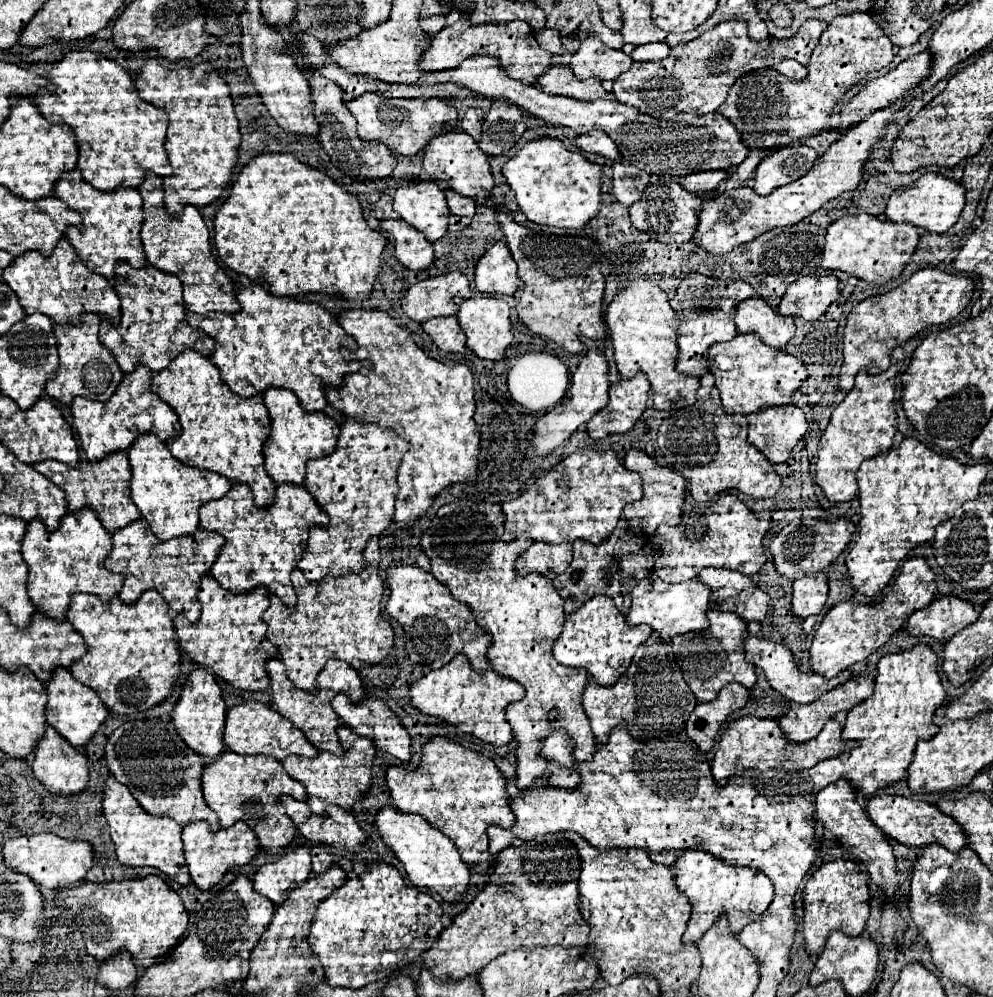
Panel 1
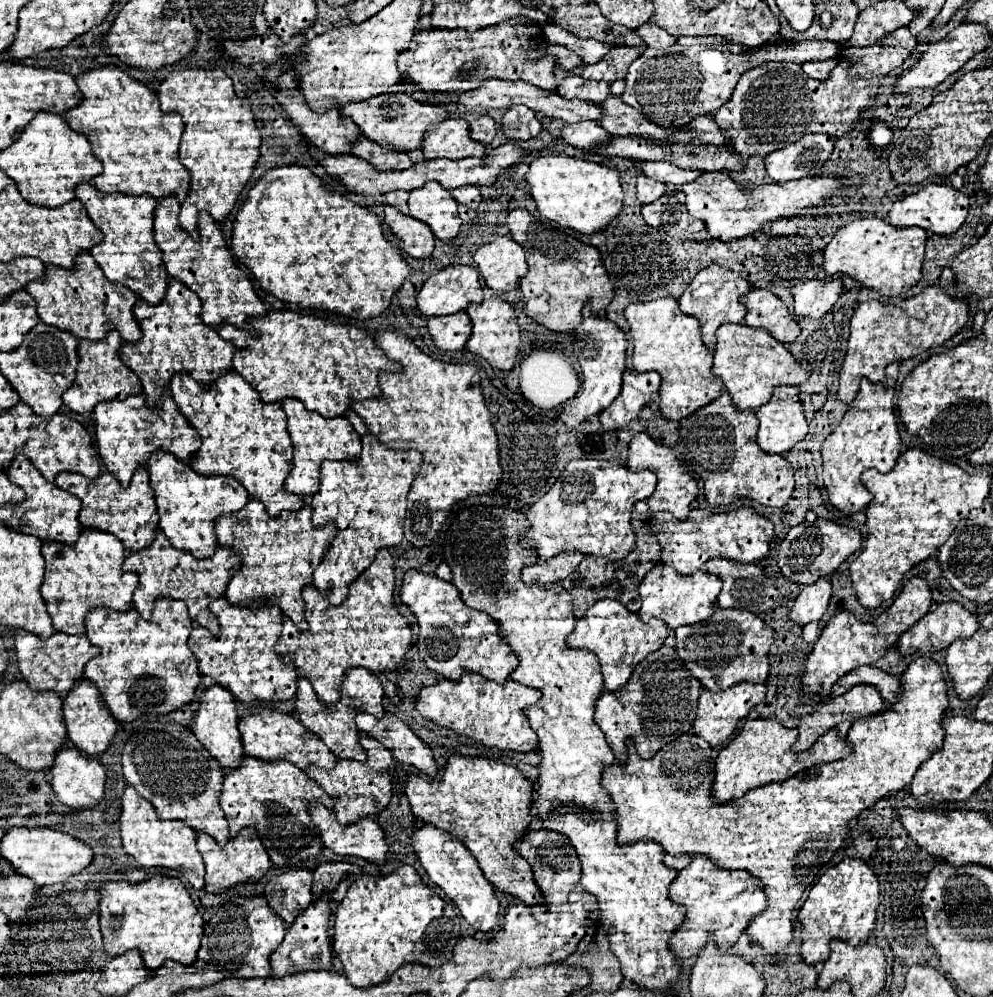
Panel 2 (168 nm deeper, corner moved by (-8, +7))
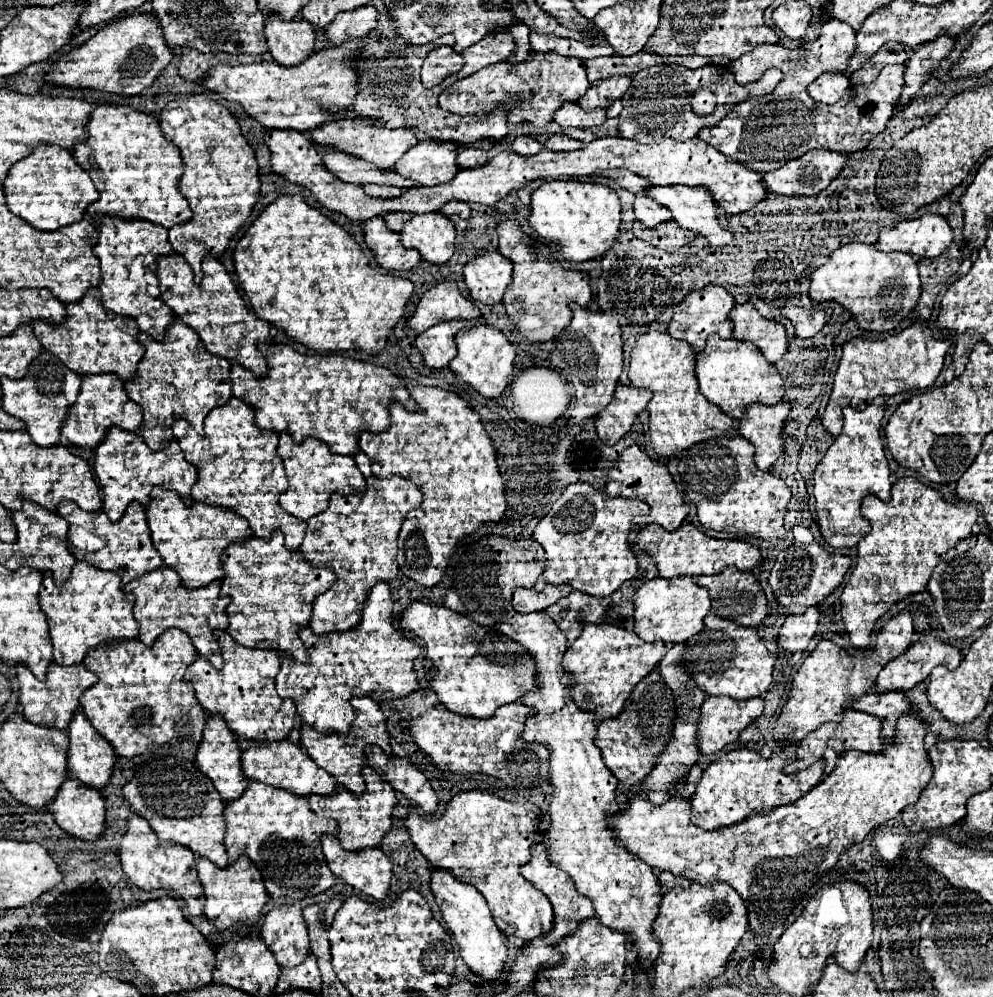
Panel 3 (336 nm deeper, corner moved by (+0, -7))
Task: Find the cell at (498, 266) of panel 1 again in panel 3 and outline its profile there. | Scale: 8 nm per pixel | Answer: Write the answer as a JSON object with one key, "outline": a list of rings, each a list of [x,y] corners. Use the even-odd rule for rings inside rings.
{"outline":[[[498,251],[484,253],[464,265],[466,291],[474,301],[494,305],[502,301],[502,295],[512,279],[512,263]]]}

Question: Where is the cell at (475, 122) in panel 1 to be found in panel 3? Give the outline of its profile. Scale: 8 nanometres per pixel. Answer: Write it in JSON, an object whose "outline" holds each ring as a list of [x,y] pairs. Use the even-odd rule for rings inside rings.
{"outline":[[[460,147],[458,159],[456,159],[456,165],[460,169],[464,169],[464,167],[482,167],[484,163],[488,163],[488,157],[486,157],[484,149],[480,149],[480,147]]]}

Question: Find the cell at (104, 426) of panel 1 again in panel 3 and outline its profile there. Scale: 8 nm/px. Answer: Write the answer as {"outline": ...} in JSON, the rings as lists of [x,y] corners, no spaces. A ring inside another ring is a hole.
{"outline":[[[112,427],[106,433],[106,441],[96,449],[94,471],[104,495],[104,513],[112,523],[116,523],[124,515],[126,507],[134,501],[148,507],[148,503],[152,501],[150,497],[152,487],[164,487],[164,489],[176,491],[184,503],[188,505],[194,503],[190,497],[190,489],[196,483],[198,473],[196,473],[196,467],[184,459],[184,453],[180,451],[178,441],[172,441],[162,451],[150,451],[144,439],[140,439],[140,435]]]}

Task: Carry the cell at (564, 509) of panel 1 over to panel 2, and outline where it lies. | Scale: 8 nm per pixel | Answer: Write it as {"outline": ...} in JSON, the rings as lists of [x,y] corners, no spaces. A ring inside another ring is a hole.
{"outline":[[[572,459],[550,491],[524,511],[530,529],[522,531],[520,545],[536,549],[540,559],[562,551],[602,555],[610,561],[624,559],[636,547],[630,527],[632,507],[636,501],[650,497],[654,489],[656,475],[652,471],[630,471],[614,461]]]}

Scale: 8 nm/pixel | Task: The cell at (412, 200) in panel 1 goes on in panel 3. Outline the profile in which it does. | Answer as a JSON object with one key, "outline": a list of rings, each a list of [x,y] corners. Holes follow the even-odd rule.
{"outline":[[[442,213],[414,215],[400,233],[406,249],[416,249],[424,261],[436,265],[448,263],[454,255],[454,237],[454,223]]]}

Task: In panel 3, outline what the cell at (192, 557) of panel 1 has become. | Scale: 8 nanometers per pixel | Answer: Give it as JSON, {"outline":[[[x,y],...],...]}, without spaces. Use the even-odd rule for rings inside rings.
{"outline":[[[162,567],[158,571],[150,571],[132,583],[124,585],[124,591],[136,595],[136,605],[134,605],[134,617],[140,623],[140,641],[146,647],[152,647],[154,641],[168,629],[176,627],[184,631],[188,637],[196,639],[198,633],[206,631],[216,631],[216,629],[226,629],[228,627],[228,615],[224,599],[220,597],[220,581],[212,581],[206,587],[200,589],[186,589],[180,585],[180,579],[176,571]]]}

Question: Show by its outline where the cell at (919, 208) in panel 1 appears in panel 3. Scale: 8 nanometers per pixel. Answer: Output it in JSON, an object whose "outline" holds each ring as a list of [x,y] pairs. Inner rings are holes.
{"outline":[[[922,215],[920,219],[900,221],[880,231],[876,247],[880,251],[902,251],[920,259],[938,257],[952,243],[952,229],[942,215]]]}

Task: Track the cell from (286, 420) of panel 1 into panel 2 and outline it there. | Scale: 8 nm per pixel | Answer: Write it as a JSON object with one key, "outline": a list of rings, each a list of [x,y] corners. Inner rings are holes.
{"outline":[[[284,399],[282,409],[288,417],[288,433],[292,437],[294,457],[292,457],[292,471],[288,473],[284,481],[284,489],[296,495],[314,495],[320,485],[320,463],[324,459],[344,461],[344,459],[356,459],[360,455],[360,435],[354,431],[354,427],[348,423],[346,417],[334,417],[324,419],[318,413],[312,413],[300,405],[296,399]]]}

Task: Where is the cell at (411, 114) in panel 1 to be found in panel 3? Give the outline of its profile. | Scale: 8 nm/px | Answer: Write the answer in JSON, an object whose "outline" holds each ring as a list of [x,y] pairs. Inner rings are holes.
{"outline":[[[328,119],[328,123],[322,123],[320,127],[310,131],[310,137],[314,143],[322,147],[332,147],[336,151],[346,151],[352,157],[366,159],[374,163],[378,169],[392,169],[394,163],[412,147],[418,143],[416,135],[412,129],[384,129],[376,127],[370,121],[354,119],[354,121],[344,121],[344,119]]]}

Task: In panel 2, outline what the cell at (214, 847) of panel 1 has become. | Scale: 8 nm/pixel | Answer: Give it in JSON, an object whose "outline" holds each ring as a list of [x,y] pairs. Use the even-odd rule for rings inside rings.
{"outline":[[[244,827],[236,837],[228,839],[228,843],[224,847],[220,847],[208,833],[198,833],[196,847],[204,859],[204,865],[206,865],[204,889],[208,893],[220,893],[240,881],[258,881],[272,867],[270,857],[266,853],[264,845],[260,843],[256,829],[252,829],[252,827]]]}

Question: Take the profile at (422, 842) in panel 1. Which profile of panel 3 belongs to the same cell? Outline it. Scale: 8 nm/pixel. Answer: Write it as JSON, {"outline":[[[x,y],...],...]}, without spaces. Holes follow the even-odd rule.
{"outline":[[[442,869],[432,871],[432,893],[436,897],[446,927],[450,929],[460,947],[460,957],[464,959],[464,963],[470,967],[472,973],[480,975],[484,981],[496,981],[506,967],[508,947],[492,919],[486,899],[472,885],[460,883],[452,877],[452,873]]]}

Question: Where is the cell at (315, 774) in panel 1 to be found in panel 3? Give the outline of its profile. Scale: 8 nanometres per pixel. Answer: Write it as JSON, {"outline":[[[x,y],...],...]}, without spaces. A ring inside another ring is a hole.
{"outline":[[[364,767],[362,777],[366,781],[366,791],[360,797],[348,793],[342,787],[338,787],[338,793],[328,795],[328,797],[320,797],[320,795],[308,797],[310,809],[316,815],[332,817],[338,821],[338,827],[340,827],[338,841],[342,843],[342,847],[346,851],[360,851],[360,849],[368,849],[368,847],[378,847],[382,837],[392,829],[392,811],[398,803],[396,791],[372,767]]]}

